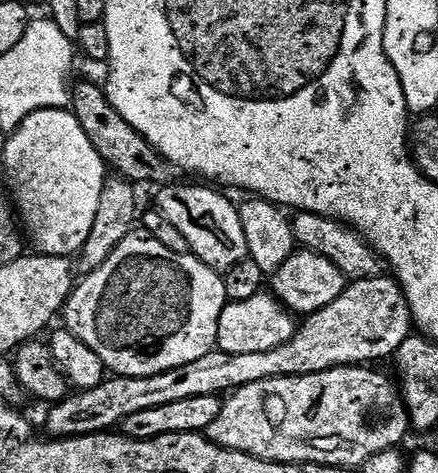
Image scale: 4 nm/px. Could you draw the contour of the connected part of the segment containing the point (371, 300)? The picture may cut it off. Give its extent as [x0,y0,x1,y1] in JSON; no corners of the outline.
[46,277,413,439]

